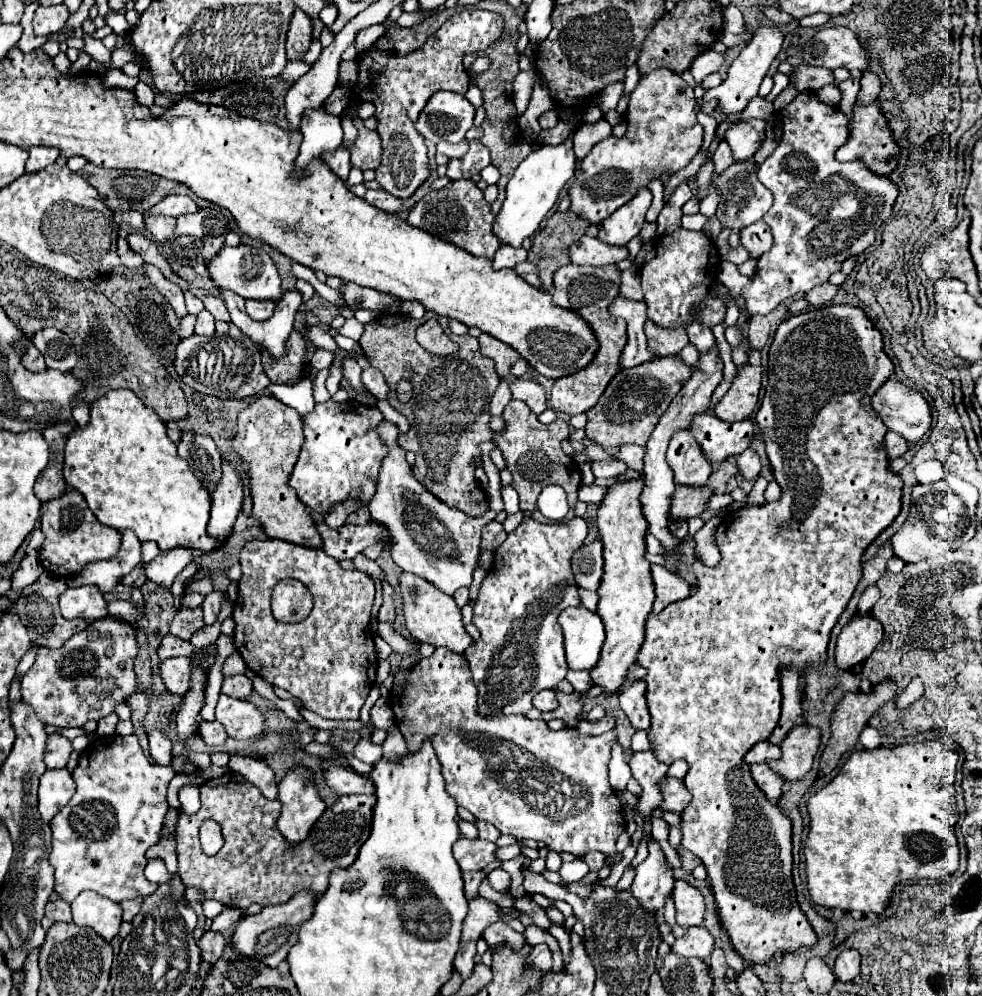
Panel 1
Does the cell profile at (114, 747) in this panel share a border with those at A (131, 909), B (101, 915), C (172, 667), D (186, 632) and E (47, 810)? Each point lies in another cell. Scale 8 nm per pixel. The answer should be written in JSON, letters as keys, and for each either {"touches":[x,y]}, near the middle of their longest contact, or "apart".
{"A":{"touches":[130,899]},"B":{"touches":[97,894]},"C":"apart","D":"apart","E":{"touches":[68,800]}}

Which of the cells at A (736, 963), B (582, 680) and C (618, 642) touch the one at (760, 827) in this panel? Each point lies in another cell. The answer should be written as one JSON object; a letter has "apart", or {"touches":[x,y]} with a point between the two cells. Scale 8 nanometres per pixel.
{"A":{"touches":[739,956]},"B":"apart","C":{"touches":[643,637]}}

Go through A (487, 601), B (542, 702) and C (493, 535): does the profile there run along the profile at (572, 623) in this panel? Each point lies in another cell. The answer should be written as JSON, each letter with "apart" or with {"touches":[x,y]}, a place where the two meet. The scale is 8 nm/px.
{"A":{"touches":[562,632]},"B":"apart","C":"apart"}

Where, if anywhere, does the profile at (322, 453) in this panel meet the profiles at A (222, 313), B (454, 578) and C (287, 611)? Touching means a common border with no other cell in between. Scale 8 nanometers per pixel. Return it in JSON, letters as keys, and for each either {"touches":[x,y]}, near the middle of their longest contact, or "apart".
{"A":"apart","B":{"touches":[382,460]},"C":"apart"}

